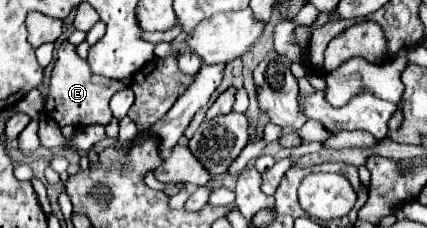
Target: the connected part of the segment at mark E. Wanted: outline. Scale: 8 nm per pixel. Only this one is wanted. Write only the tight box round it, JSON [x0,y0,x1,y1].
[44,40,126,128]

